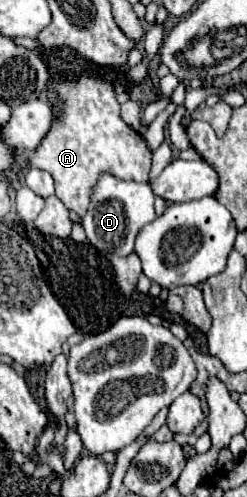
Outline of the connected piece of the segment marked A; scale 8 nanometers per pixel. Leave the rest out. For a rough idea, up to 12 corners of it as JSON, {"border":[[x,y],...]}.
{"border":[[60,81],[34,151],[78,217],[104,171],[148,181],[152,155],[108,81]]}

